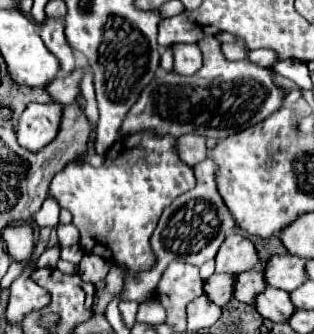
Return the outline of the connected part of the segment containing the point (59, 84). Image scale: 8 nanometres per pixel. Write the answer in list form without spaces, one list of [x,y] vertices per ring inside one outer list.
[[[77,68],[71,76],[57,76],[53,82],[49,82],[49,86],[45,86],[45,90],[49,92],[49,96],[59,102],[59,104],[73,104],[81,92],[79,84],[83,78],[85,68]]]

